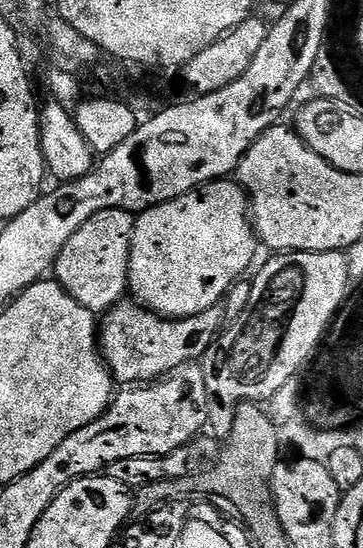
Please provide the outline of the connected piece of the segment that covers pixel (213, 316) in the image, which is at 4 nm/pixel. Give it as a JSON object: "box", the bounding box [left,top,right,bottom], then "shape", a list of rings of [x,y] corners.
{"box":[97,301,224,385],"shape":[[[124,301],[102,316],[97,338],[107,370],[118,382],[120,379],[123,385],[146,385],[170,375],[188,360],[202,360],[224,327],[222,306],[210,307],[188,319],[169,319],[134,301]]]}

